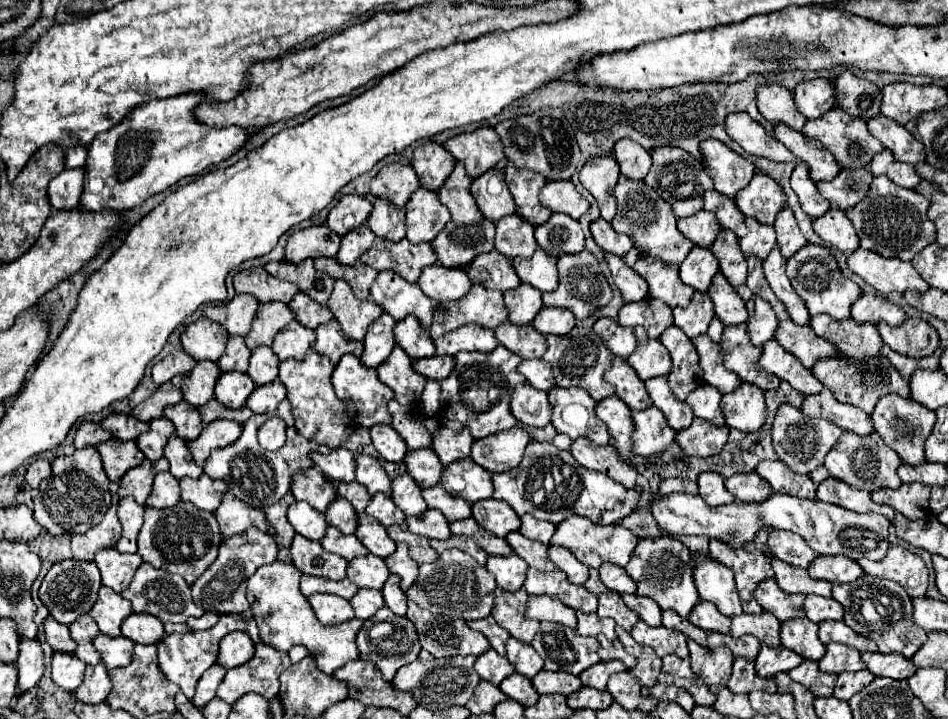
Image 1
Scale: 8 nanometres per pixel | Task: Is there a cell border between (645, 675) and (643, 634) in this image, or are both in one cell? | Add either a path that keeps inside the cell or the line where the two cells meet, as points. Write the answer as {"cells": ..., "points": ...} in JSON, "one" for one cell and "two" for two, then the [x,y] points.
{"cells":"two","points":[[630,633],[630,636],[638,644],[652,648],[655,655],[661,659]]}

